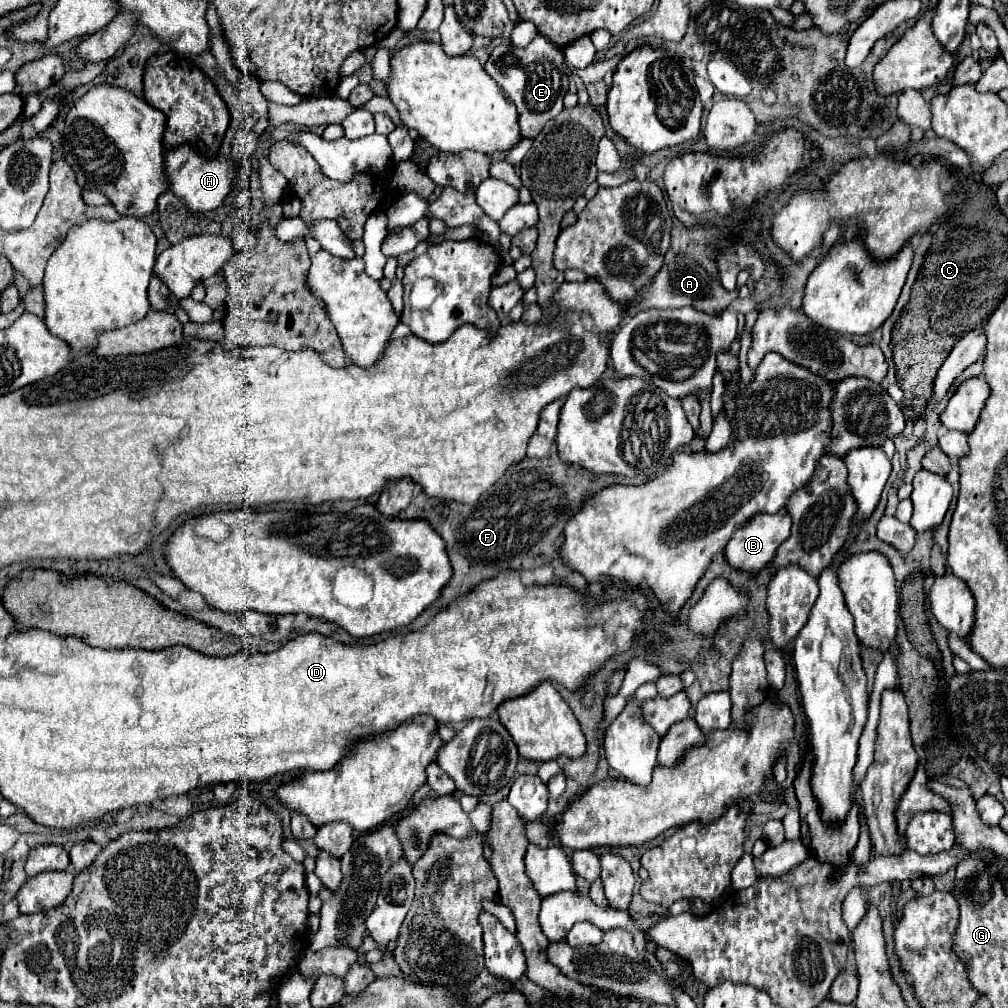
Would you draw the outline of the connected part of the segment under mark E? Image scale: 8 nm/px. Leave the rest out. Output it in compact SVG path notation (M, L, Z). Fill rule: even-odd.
M535 36L535 40L527 48L505 44L493 48L485 70L489 76L495 78L495 82L499 82L507 98L513 100L513 104L517 106L521 138L535 138L543 130L547 120L555 118L563 110L563 98L569 90L565 58L561 48L555 48L547 38Z

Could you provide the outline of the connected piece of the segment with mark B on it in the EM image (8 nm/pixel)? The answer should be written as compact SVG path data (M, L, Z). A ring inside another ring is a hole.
M777 512L777 514L757 514L755 518L751 518L747 524L743 524L727 542L727 546L723 548L725 560L731 568L739 568L741 572L759 572L763 570L771 558L775 556L779 544L783 544L783 540L787 540L787 536L791 534L791 518L785 516L785 512Z

